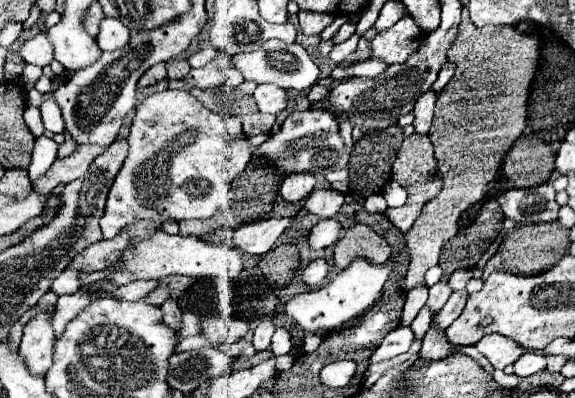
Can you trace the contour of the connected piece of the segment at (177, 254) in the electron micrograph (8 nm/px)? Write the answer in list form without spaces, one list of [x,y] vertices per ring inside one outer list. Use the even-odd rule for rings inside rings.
[[[162,229],[152,233],[150,239],[138,241],[126,249],[120,257],[124,267],[120,267],[110,279],[118,285],[126,285],[136,279],[160,279],[168,275],[192,275],[192,277],[214,277],[232,281],[242,271],[242,253],[228,245],[212,245],[198,237],[182,237],[182,235],[166,235]]]

